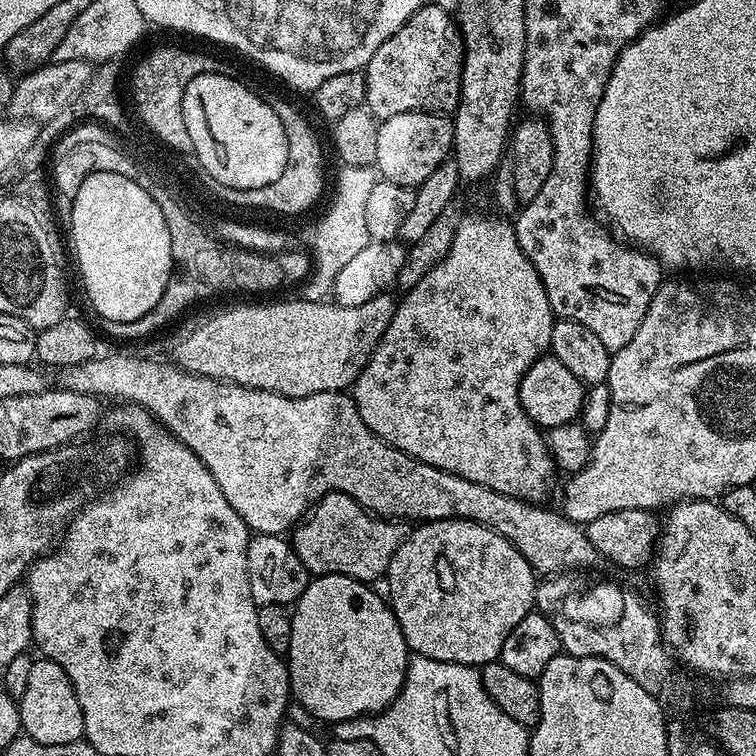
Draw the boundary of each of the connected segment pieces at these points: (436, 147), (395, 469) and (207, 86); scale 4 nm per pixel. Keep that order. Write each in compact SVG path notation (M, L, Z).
M407 112L394 114L379 121L378 154L375 171L383 179L398 186L415 189L438 166L449 159L452 152L452 120L438 112Z
M120 352L113 356L98 354L78 366L59 369L58 376L59 387L71 392L105 401L139 404L148 411L157 424L167 428L187 448L194 450L194 454L198 454L202 466L206 466L214 482L218 482L218 490L226 494L226 502L238 510L242 522L246 522L253 533L265 536L287 533L323 496L341 492L354 497L369 512L385 518L411 522L473 520L475 524L502 534L502 538L514 544L526 562L530 562L532 571L544 578L553 574L575 573L582 570L578 568L592 568L598 563L587 531L561 511L551 512L544 508L548 506L520 500L510 494L498 494L498 490L490 490L490 486L478 486L478 482L458 478L446 470L438 470L413 456L407 456L370 431L366 422L362 422L362 414L358 414L358 406L347 391L290 398L270 390L231 384L229 380L206 378L197 372L177 368L172 362L163 364L160 360L143 360L140 356L123 356Z
M223 71L218 74L198 74L198 78L186 86L186 94L182 98L182 114L186 118L186 130L190 130L190 142L199 162L218 182L224 184L225 189L270 186L280 177L282 170L286 170L286 130L282 130L282 122L275 107L271 103L267 104L258 93L251 92L242 81L227 76Z

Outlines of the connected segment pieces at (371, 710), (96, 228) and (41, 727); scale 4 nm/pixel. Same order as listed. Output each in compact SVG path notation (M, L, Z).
M317 576L309 579L291 609L290 650L286 654L288 687L295 703L297 700L314 719L325 720L329 726L384 711L404 685L410 649L391 604L372 588L349 576Z
M92 172L78 187L78 194L70 200L72 206L72 244L76 247L76 264L88 291L92 308L104 322L134 322L142 318L162 298L168 279L172 277L172 247L170 231L158 202L146 190L118 172Z
M33 659L26 691L18 703L23 735L29 736L34 742L42 742L46 746L66 746L70 742L84 740L82 706L78 706L78 694L74 694L74 686L58 662Z

